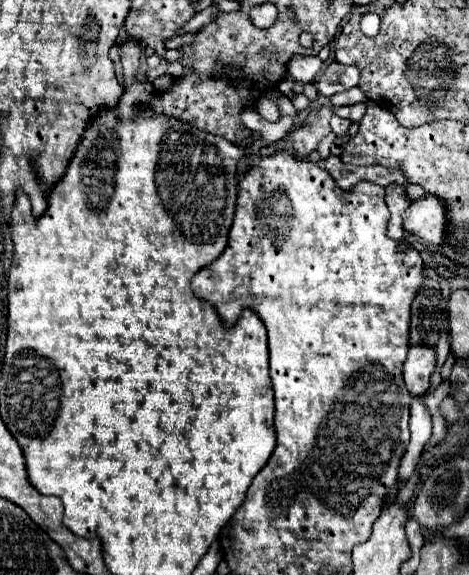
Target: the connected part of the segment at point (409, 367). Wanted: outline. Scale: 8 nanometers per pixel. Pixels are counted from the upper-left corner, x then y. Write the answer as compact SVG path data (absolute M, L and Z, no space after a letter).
M410 347L404 363L404 383L412 397L422 395L430 385L430 373L434 371L436 355L430 347Z

